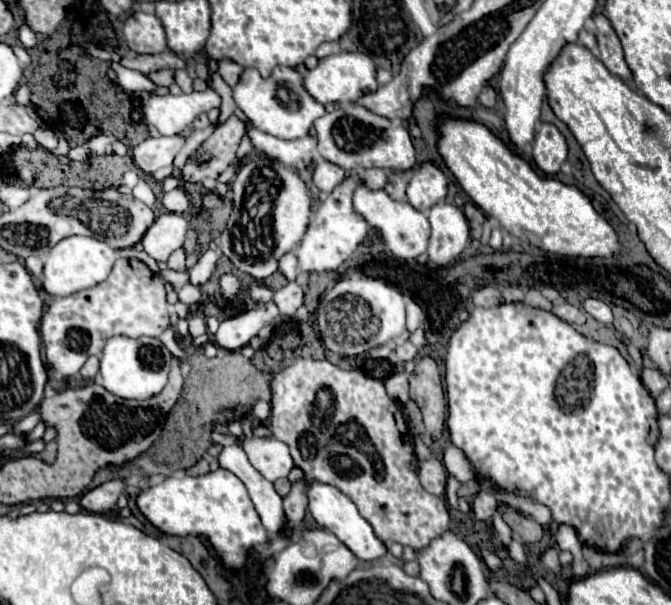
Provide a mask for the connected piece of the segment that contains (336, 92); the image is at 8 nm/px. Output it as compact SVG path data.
M340 52L328 58L322 58L314 70L310 70L304 76L304 88L306 92L320 104L332 104L332 102L354 102L362 94L374 92L378 88L378 82L374 82L374 62L364 54L352 54L352 52Z

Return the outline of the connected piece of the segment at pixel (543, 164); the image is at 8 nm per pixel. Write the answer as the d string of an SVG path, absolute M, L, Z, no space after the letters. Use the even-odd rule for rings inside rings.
M540 124L532 144L532 156L542 172L556 174L560 170L562 162L568 156L568 146L566 138L554 124Z

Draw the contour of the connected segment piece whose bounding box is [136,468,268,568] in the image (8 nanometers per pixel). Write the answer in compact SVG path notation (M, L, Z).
M222 468L198 478L170 476L162 484L140 492L136 504L140 512L164 534L206 536L216 552L222 554L222 562L228 568L244 568L248 550L266 542L268 538L266 530L262 530L262 522L250 502L250 496L246 494L246 486L242 486L234 474Z

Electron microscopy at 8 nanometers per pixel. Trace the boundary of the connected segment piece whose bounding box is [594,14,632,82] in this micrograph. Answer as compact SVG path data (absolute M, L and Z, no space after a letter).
M596 14L594 16L594 22L596 22L596 28L598 28L598 34L596 34L596 40L598 40L598 46L600 46L600 60L604 62L604 66L620 76L622 80L630 82L632 80L632 70L628 68L628 64L624 62L624 52L622 52L622 44L614 32L614 28L610 26L608 18L604 14Z

